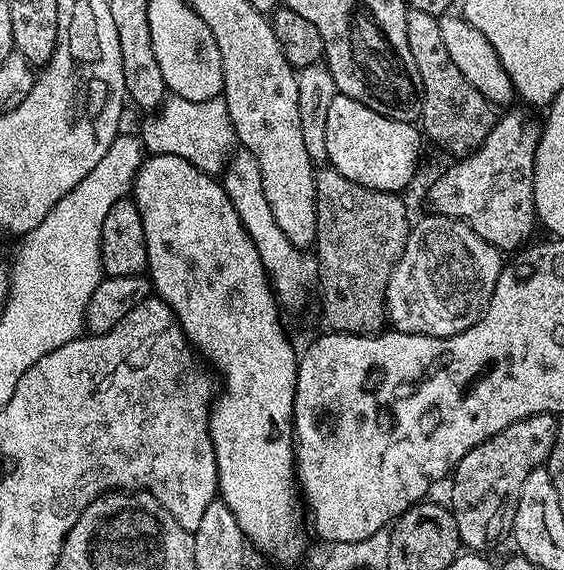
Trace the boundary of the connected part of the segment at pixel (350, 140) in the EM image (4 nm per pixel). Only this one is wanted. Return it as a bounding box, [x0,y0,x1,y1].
[328,92,423,194]

